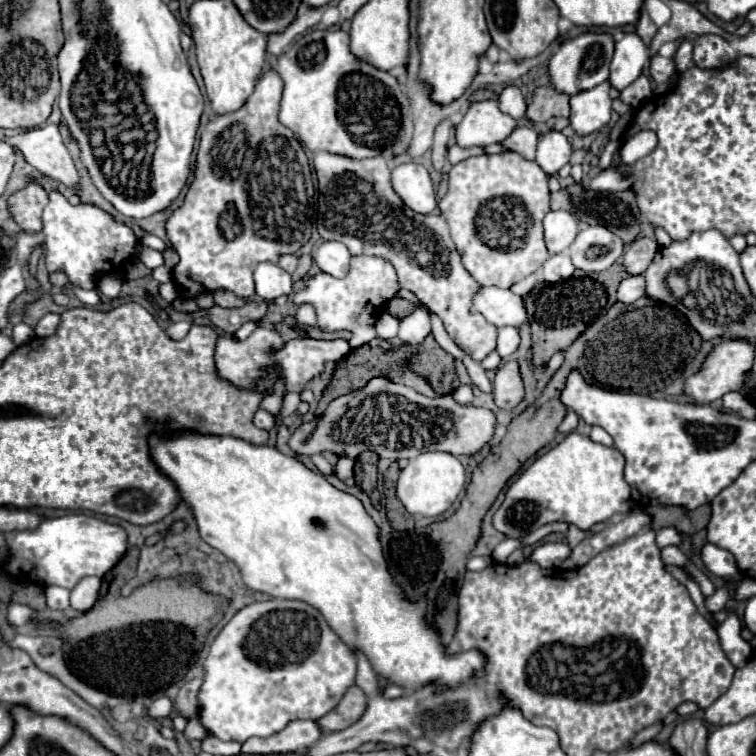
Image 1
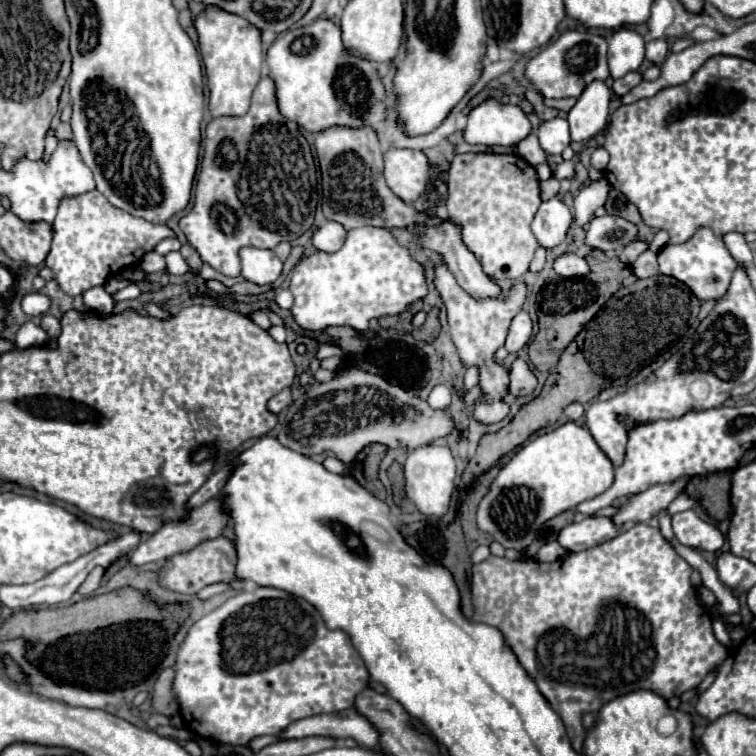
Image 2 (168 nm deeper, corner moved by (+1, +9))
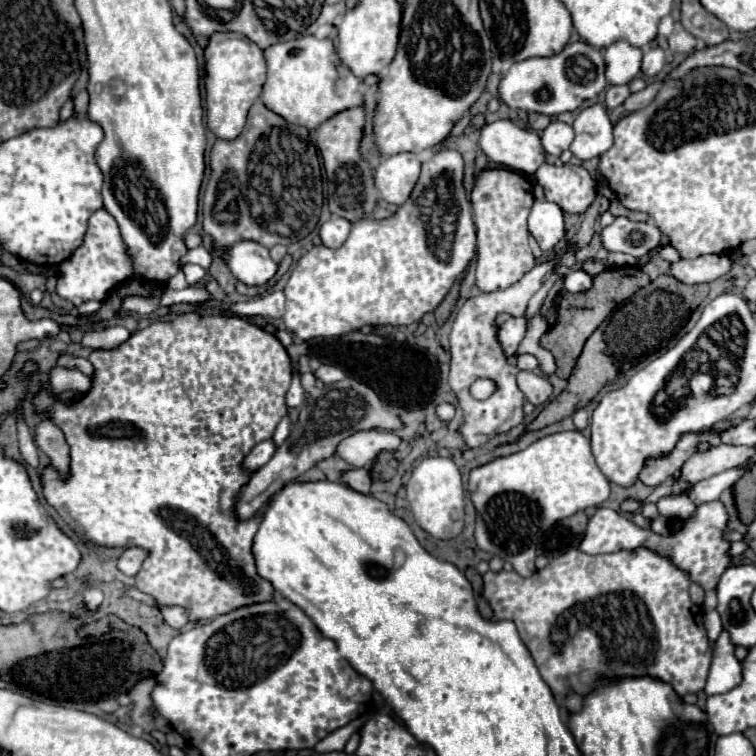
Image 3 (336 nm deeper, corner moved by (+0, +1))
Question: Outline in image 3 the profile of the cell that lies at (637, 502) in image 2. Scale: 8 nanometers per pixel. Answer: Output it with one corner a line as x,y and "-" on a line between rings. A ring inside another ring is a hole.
717,446
709,452
693,454
681,468
679,480
687,482
693,488
697,482
715,476
719,472
747,464
755,456
755,448
749,446

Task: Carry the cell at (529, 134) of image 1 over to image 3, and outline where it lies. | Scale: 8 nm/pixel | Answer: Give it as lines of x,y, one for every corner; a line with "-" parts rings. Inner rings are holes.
545,162
535,172
535,178
543,186
547,200
559,204
563,210
573,214
587,210
597,194
597,182
591,180
589,172
583,166
555,166

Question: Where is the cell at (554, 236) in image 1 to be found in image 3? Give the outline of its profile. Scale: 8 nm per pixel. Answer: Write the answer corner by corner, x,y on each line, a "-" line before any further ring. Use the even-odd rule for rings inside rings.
535,202
529,214
529,232
543,252
555,250
565,240
563,212
553,202

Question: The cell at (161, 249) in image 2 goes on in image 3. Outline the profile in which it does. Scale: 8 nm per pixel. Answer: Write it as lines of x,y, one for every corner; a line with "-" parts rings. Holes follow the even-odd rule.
195,248
195,250
187,250
187,254
181,258
181,264
191,262
191,264
199,264
201,268
209,268
211,260
213,260
213,254
209,250

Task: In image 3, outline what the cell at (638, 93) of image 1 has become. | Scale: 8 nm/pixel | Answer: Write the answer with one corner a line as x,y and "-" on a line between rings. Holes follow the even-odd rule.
625,84
625,86
609,86
609,88
607,88
607,96
605,96
607,108
617,108
617,106
621,106
621,104
627,100
629,94
631,94
631,92
629,92
629,86
627,86
627,84

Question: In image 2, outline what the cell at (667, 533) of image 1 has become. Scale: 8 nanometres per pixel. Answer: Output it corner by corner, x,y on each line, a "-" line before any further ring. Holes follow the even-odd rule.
694,510
674,514
672,528
680,544
696,548
696,550
718,552
726,542
724,534
716,526
704,522

